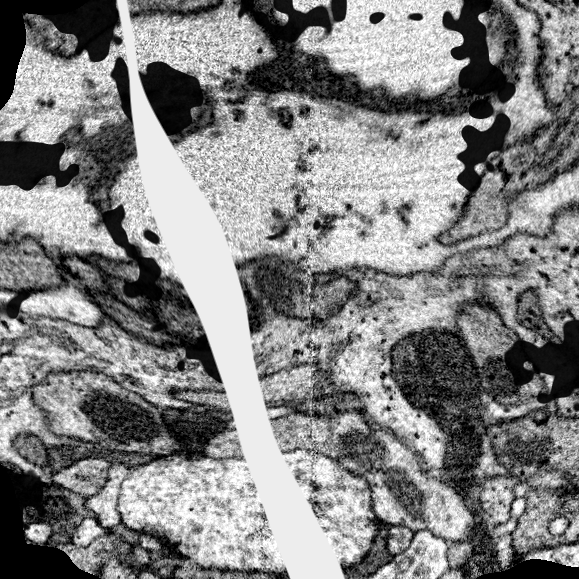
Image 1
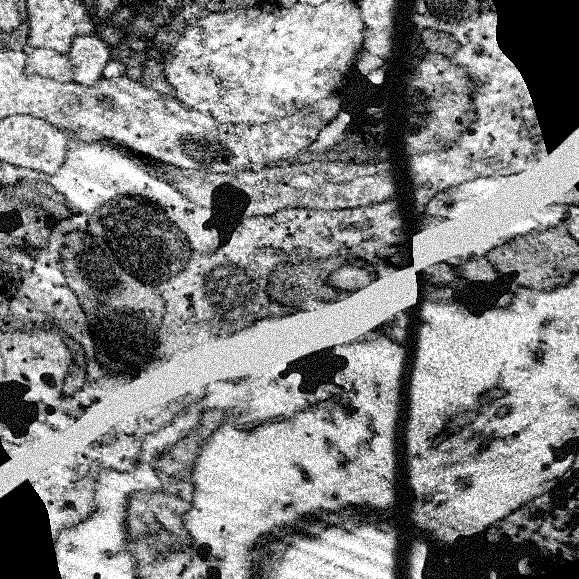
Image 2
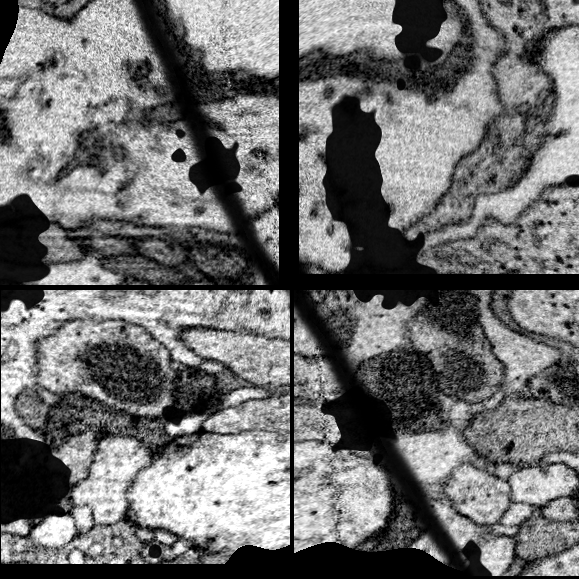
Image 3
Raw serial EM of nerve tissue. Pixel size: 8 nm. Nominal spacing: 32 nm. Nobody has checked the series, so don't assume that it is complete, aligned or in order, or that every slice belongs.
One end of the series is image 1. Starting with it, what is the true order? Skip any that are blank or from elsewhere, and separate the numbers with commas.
1, 3, 2

